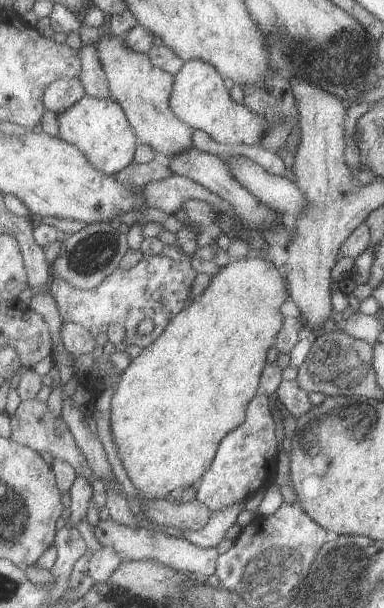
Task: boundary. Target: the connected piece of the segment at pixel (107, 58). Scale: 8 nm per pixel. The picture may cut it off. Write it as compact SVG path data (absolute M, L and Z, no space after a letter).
M109 25L100 28L96 43L97 57L107 74L112 98L123 108L129 123L136 131L139 143L149 145L157 151L159 158L169 158L187 151L193 146L195 130L173 113L170 99L175 83L172 73L163 71L151 63L147 53L137 53L125 45L125 37L112 36Z

